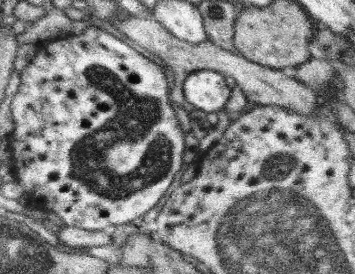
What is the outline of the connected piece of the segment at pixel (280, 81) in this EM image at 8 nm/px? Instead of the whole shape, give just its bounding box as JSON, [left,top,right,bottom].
[109,16,319,117]

